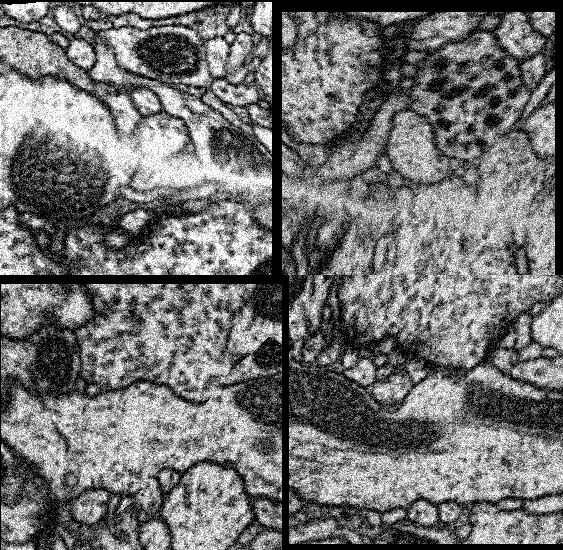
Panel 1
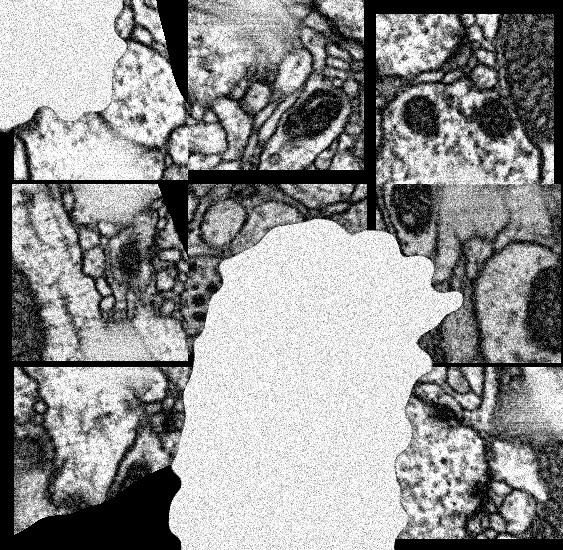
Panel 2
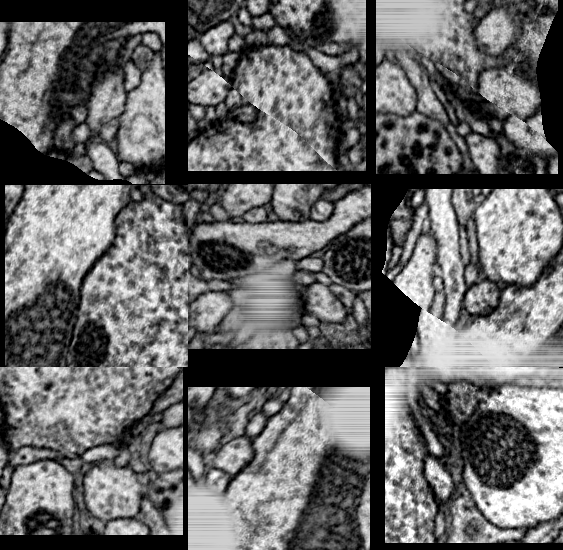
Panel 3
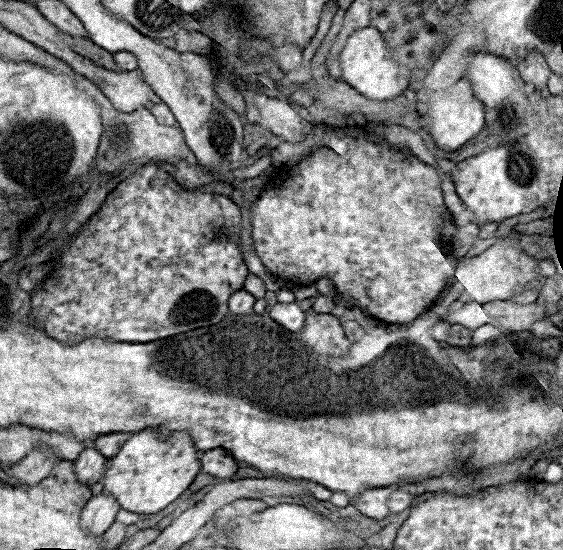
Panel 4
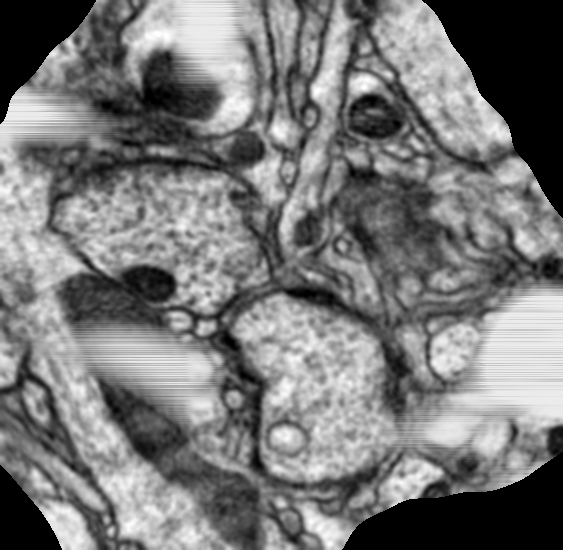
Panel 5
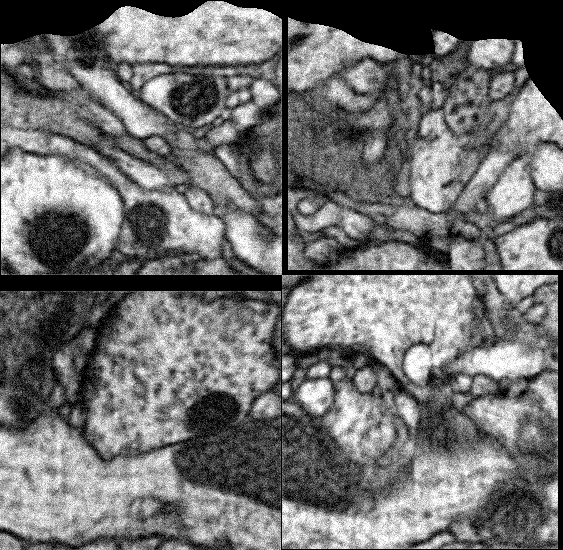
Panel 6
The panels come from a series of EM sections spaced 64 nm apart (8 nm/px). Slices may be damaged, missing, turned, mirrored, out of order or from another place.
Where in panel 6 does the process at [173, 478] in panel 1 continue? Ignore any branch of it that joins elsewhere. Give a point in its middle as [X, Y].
[141, 549]

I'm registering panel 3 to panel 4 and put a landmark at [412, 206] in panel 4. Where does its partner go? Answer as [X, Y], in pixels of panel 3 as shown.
[59, 420]

